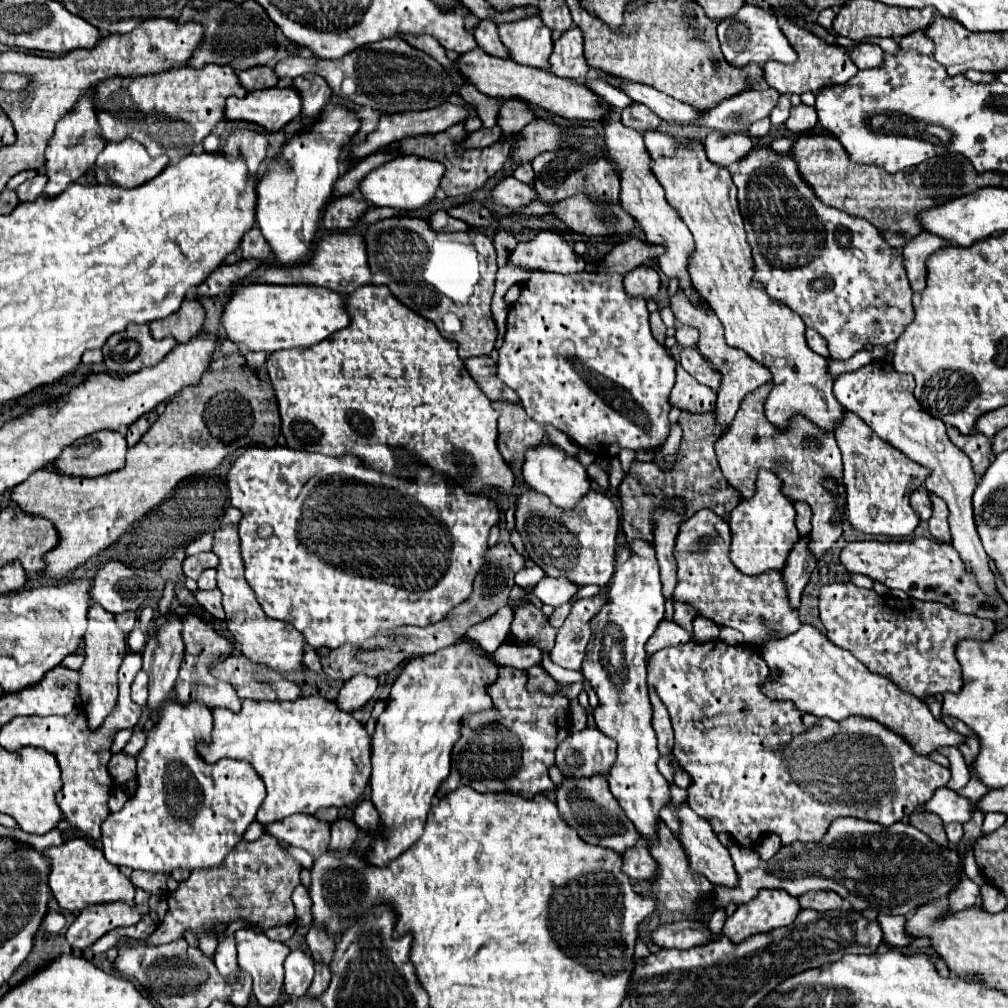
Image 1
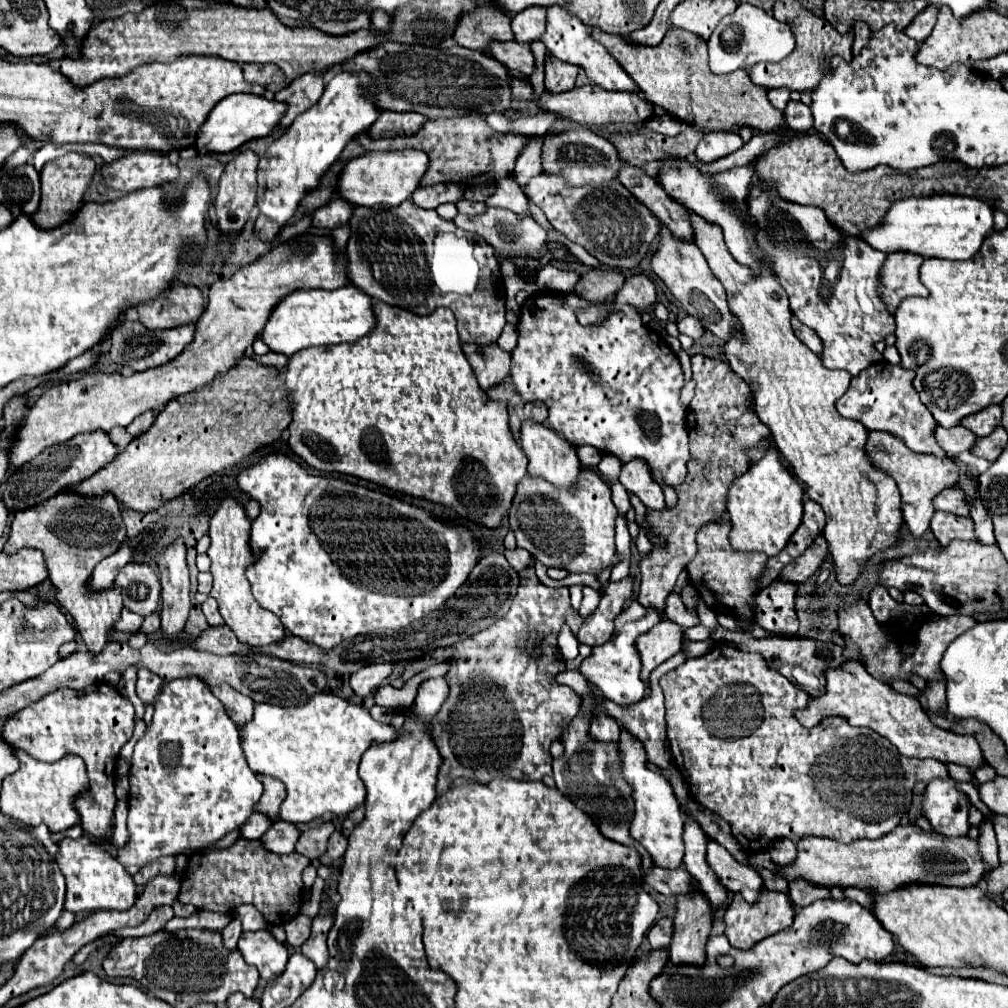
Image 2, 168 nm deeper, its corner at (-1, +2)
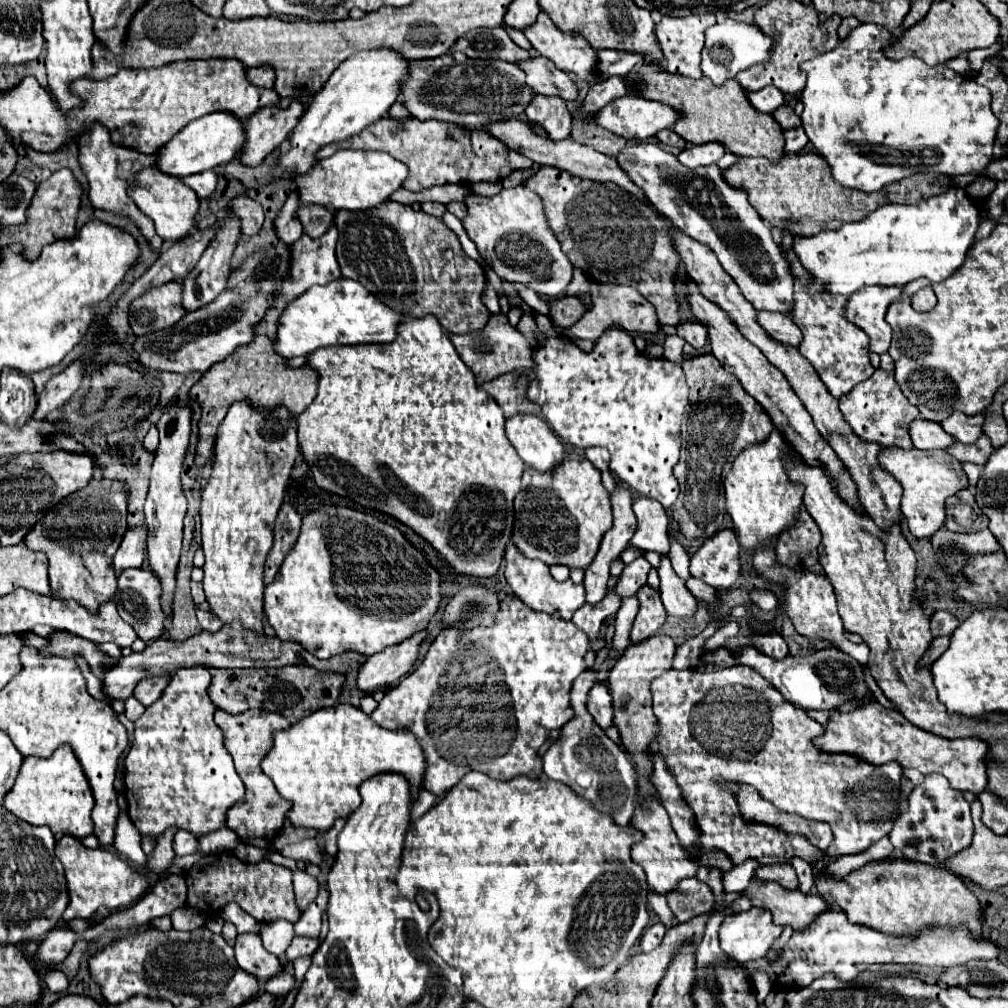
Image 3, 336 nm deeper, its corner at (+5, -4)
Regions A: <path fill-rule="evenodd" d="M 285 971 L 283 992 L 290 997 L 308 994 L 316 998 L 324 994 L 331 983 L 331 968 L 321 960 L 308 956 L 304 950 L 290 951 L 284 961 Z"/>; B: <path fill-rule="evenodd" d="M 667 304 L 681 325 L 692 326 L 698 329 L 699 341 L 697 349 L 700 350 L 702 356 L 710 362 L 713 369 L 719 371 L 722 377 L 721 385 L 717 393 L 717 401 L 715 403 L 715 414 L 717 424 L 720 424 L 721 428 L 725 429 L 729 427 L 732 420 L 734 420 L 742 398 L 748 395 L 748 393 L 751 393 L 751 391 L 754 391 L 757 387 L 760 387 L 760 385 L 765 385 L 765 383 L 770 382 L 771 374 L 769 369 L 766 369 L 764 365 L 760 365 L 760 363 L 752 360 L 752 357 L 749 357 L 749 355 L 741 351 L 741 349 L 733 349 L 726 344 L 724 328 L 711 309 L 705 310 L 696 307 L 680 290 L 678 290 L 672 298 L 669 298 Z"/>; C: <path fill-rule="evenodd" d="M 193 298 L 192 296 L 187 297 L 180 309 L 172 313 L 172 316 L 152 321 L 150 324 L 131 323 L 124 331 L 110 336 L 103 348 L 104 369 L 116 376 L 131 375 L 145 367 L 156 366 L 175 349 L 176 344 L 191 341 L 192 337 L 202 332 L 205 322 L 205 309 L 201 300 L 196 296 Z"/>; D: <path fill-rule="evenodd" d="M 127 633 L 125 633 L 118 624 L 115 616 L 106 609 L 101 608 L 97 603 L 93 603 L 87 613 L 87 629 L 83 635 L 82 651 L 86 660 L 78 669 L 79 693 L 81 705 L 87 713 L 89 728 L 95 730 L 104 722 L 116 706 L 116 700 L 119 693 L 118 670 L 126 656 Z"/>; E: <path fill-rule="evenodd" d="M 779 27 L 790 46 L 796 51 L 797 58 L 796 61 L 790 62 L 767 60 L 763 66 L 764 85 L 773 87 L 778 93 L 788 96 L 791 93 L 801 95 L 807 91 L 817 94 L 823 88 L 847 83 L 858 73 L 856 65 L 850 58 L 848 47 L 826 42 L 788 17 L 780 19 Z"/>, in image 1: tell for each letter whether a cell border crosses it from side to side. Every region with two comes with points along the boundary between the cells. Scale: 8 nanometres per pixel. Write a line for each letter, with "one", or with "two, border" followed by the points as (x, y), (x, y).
A: two, border (314, 959), (314, 976), (306, 991), (307, 993)
B: one
C: two, border (148, 324), (149, 332), (154, 338), (160, 339), (165, 336), (171, 336), (177, 343)
D: one
E: one

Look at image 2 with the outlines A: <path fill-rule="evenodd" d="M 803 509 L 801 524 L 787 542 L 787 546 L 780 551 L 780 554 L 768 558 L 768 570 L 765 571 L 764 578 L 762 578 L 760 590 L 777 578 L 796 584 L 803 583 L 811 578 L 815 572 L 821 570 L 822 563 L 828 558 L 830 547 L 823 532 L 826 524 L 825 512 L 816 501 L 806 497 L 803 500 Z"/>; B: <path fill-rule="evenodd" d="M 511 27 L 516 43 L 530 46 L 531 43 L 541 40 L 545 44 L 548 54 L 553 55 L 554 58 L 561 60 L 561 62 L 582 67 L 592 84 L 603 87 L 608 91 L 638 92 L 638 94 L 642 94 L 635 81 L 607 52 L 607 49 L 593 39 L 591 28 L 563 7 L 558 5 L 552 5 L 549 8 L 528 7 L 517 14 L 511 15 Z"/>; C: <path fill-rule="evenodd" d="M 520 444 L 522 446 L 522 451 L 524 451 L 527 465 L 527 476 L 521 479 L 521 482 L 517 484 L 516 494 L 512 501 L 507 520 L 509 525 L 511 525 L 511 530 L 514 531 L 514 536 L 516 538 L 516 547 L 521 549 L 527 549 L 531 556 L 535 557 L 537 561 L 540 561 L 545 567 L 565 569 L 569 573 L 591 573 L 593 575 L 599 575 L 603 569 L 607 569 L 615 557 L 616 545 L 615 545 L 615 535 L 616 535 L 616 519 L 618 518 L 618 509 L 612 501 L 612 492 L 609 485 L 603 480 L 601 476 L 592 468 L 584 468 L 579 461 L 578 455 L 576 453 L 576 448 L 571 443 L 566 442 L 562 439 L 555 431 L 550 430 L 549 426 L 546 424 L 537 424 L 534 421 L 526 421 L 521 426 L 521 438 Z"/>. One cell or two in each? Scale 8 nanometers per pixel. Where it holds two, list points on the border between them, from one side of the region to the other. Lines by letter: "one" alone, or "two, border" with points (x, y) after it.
A: two, border (822, 532), (780, 571), (778, 577)
B: two, border (546, 8), (545, 30), (540, 39)
C: two, border (583, 467), (579, 477), (571, 486), (560, 489), (551, 485), (542, 477), (528, 475)

